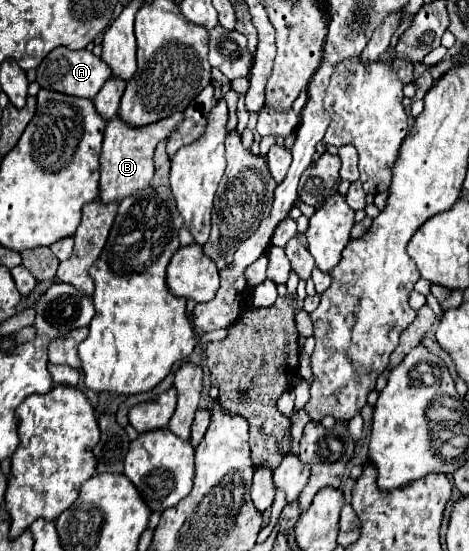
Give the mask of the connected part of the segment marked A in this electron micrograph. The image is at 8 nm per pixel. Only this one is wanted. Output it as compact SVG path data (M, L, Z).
M65 46L55 48L37 68L37 82L41 84L41 88L49 88L55 92L63 92L63 94L73 94L73 96L81 96L81 98L89 98L93 100L95 94L101 90L101 86L105 84L105 80L111 76L109 66L105 66L105 62L95 56L89 50L69 50Z

